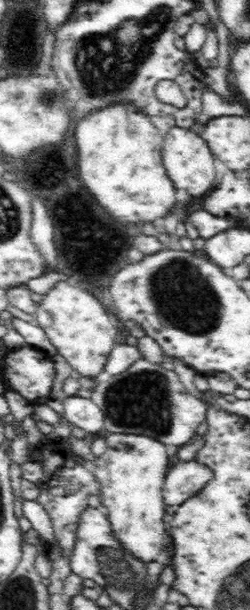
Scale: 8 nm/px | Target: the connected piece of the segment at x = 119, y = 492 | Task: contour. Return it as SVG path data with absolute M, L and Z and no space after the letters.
M104 432L108 447L98 455L91 464L90 471L97 478L98 484L102 484L102 506L108 508L107 517L112 525L113 535L121 542L121 546L129 551L134 558L139 559L142 563L157 560L159 554L164 550L162 544L170 540L166 534L164 526L164 508L166 508L164 498L162 498L162 488L165 485L166 473L169 471L173 462L168 455L166 446L159 441L148 436L135 434L120 434L119 432Z

